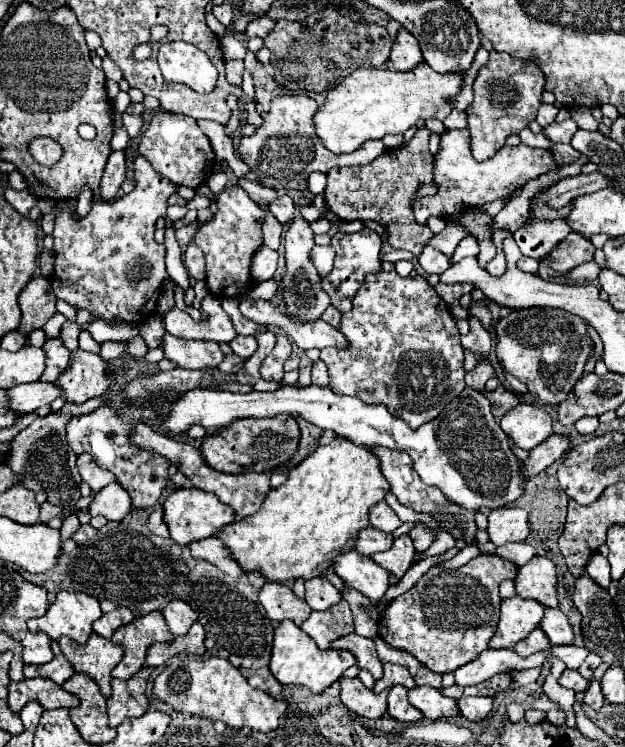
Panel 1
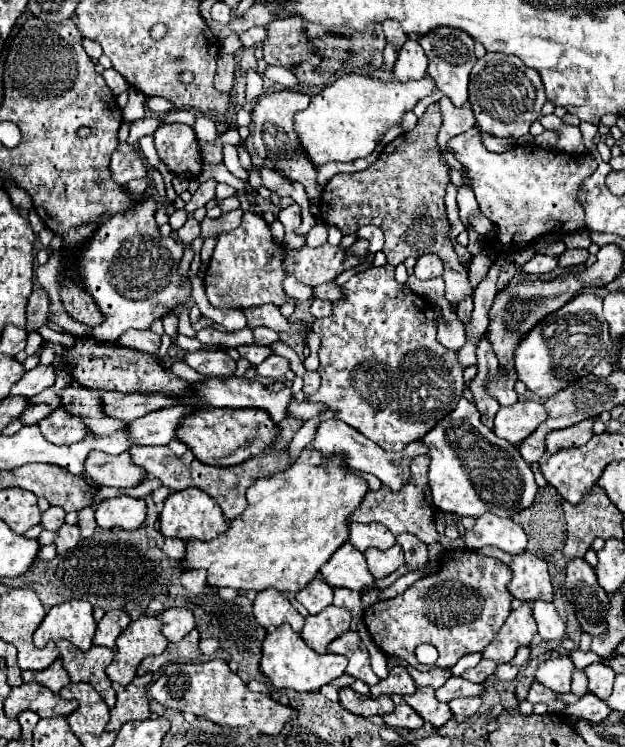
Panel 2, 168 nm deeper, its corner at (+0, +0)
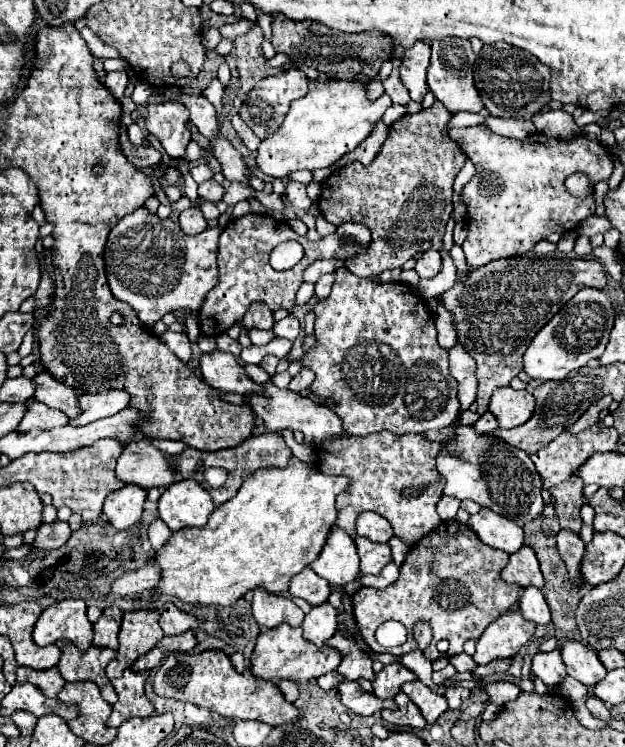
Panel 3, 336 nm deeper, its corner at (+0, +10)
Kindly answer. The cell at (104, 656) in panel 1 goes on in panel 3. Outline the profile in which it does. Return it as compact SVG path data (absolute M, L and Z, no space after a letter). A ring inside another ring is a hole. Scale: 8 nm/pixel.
M67 640L56 642L60 649L63 649L61 660L59 660L59 672L67 682L81 682L81 680L91 680L101 688L101 696L109 702L117 702L117 692L113 690L105 666L115 658L115 650L111 648L89 648L89 650L79 650L75 644Z

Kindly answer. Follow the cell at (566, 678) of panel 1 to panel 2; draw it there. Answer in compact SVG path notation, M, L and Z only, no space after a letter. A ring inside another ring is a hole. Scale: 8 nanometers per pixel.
M569 656L551 658L551 660L545 660L539 664L539 668L535 672L535 680L557 694L563 694L563 692L571 690L573 670L575 670L575 666L569 660Z

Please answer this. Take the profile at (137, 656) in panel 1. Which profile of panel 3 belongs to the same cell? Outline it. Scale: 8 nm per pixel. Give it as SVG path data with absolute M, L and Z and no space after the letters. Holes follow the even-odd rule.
M133 610L125 612L123 624L119 630L119 650L115 660L107 664L107 676L119 678L123 670L131 668L131 664L141 656L155 648L161 638L163 630L159 626L159 612L155 610Z

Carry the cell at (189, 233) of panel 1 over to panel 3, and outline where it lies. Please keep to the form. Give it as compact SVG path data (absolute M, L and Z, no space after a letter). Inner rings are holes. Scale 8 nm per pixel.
M189 208L179 214L179 226L187 236L193 236L193 234L199 234L207 228L207 220L203 218L199 208Z

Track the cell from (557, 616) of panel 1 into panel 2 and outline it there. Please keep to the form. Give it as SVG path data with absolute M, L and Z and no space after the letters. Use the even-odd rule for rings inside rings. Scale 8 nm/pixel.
M535 600L533 602L533 618L539 628L539 636L543 640L563 640L565 636L565 624L555 612L555 606L551 602Z

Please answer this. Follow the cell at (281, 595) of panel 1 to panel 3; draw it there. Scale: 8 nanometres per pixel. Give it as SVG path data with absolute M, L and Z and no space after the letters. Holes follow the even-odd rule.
M263 588L255 590L253 596L253 618L261 628L275 628L283 622L291 626L301 626L303 610L293 604L293 600L285 596L275 596L271 592L263 592Z

